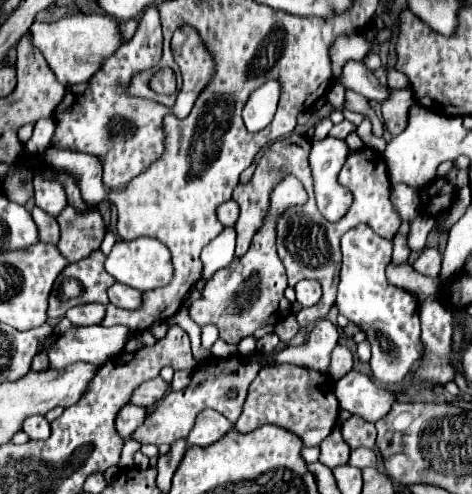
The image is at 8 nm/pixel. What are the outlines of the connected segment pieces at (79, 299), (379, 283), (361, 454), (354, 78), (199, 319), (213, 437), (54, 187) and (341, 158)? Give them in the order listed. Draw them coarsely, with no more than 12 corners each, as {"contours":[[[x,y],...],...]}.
{"contours":[[[101,250],[61,270],[49,294],[55,334],[73,325],[73,306],[109,298],[115,282]],[[341,238],[337,308],[365,330],[373,378],[403,386],[423,356],[419,302],[389,284],[393,242]],[[371,448],[351,450],[349,464],[375,468],[377,454]],[[347,62],[339,82],[367,100],[391,94],[363,62]],[[285,176],[243,258],[189,306],[237,344],[289,314],[275,226],[307,192]],[[203,410],[187,446],[209,446],[231,430],[215,410]],[[35,178],[35,206],[59,216],[67,206],[59,182]],[[327,136],[311,142],[315,200],[329,222],[341,220],[353,194],[337,182],[349,148]]]}

